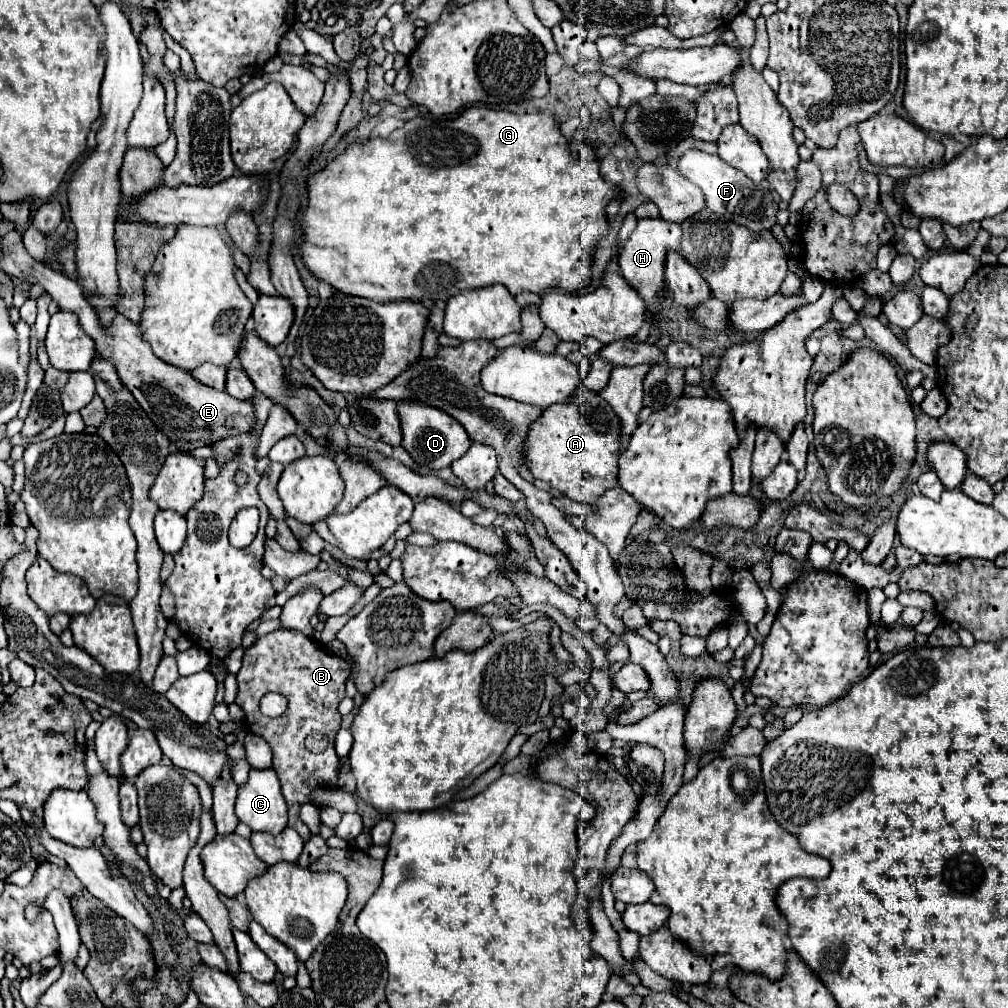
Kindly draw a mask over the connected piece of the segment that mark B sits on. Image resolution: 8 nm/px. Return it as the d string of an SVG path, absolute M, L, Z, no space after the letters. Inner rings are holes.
M278 629L278 631L272 631L264 637L260 637L252 647L246 649L242 669L236 675L238 677L236 705L242 707L242 711L246 713L244 727L268 741L272 755L274 755L272 767L278 771L282 793L288 801L288 827L294 827L304 841L310 839L310 829L300 819L300 807L304 803L308 803L312 791L338 787L340 757L334 751L334 735L338 733L338 727L342 721L342 715L338 713L338 705L346 697L348 673L350 673L350 665L342 657L326 653L316 641L302 635L300 631ZM270 691L282 693L288 699L288 709L276 719L270 719L270 717L262 715L262 711L260 711L260 697Z

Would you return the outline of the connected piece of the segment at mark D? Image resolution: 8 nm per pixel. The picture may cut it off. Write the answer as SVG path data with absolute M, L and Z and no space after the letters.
M398 403L398 417L404 431L402 447L412 455L418 465L424 465L428 469L450 467L450 463L460 459L472 445L464 427L454 417L438 411L436 407L426 407L426 403Z

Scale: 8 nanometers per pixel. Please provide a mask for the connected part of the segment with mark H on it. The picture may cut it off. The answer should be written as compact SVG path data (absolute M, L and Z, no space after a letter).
M642 217L642 219L638 219L636 229L632 231L626 245L618 253L618 265L620 265L622 277L640 293L640 297L646 301L646 307L652 313L660 311L660 305L664 301L664 297L658 297L656 291L664 287L666 251L668 249L680 251L680 235L682 235L682 229L678 223L664 223L664 219L660 219L660 217L656 217L656 219Z

